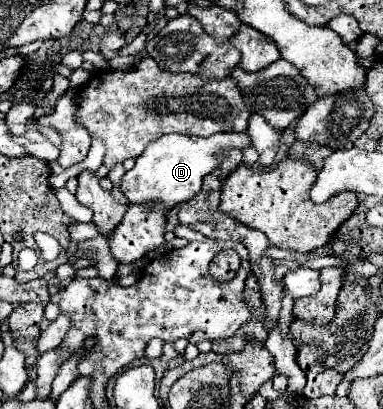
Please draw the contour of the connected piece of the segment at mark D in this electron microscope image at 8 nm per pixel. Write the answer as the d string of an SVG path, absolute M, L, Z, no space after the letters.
M220 133L208 139L202 137L186 137L186 135L164 135L158 141L150 143L146 151L136 159L134 169L126 171L120 183L120 191L128 199L130 205L152 205L164 207L170 211L172 207L190 201L200 193L202 177L212 173L220 161L216 153L224 147L244 149L250 143L246 133Z

